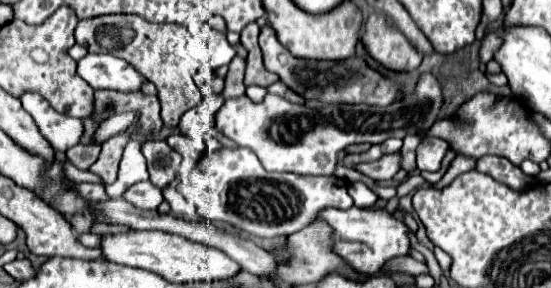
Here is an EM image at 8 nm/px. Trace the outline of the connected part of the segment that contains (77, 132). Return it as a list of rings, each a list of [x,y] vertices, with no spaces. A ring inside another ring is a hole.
[[[24,94],[20,100],[22,100],[24,110],[34,118],[42,136],[52,144],[56,152],[66,152],[70,146],[80,142],[84,134],[82,120],[58,114],[38,94]]]

